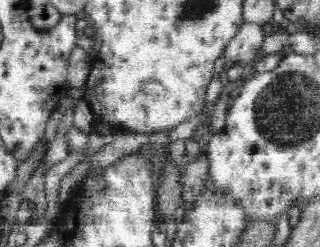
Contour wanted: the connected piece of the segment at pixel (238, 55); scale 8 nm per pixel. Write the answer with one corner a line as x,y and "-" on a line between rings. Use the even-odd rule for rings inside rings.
244,21
239,25
236,36
233,36
226,45
224,56
226,60
247,64
258,56
258,50
262,48
264,39
261,25

